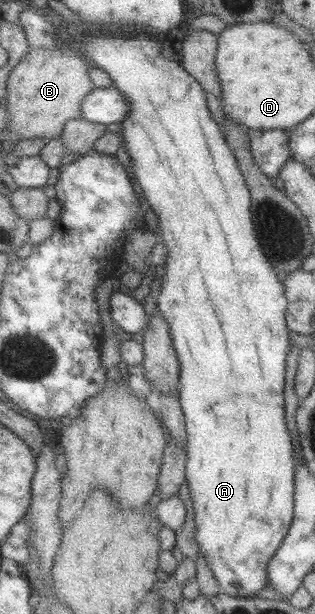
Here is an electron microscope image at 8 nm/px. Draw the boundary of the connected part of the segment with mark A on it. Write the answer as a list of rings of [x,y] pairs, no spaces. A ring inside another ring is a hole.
[[[86,25],[86,28],[74,28],[74,30],[96,30],[94,34],[90,34],[90,36],[72,36],[70,41],[78,48],[80,53],[83,53],[88,60],[91,61],[94,67],[100,68],[100,70],[104,70],[107,72],[112,80],[112,86],[108,88],[94,88],[90,95],[88,96],[86,102],[84,103],[84,118],[88,119],[89,122],[92,123],[99,123],[104,124],[106,126],[110,126],[111,128],[120,129],[122,131],[122,141],[124,143],[124,147],[128,151],[130,155],[130,159],[132,159],[132,163],[134,163],[134,173],[133,177],[137,181],[138,189],[143,191],[145,194],[146,200],[148,201],[149,207],[153,212],[158,216],[158,223],[156,223],[156,227],[159,227],[159,235],[160,240],[164,243],[164,247],[166,247],[166,253],[168,255],[165,256],[165,272],[162,276],[162,284],[160,289],[160,295],[157,300],[157,307],[159,313],[164,317],[164,320],[168,323],[169,326],[169,333],[172,337],[173,347],[175,348],[179,363],[180,363],[180,376],[179,376],[179,389],[177,396],[179,397],[179,401],[185,414],[185,425],[187,428],[187,463],[185,468],[185,478],[189,484],[189,492],[193,502],[193,509],[195,510],[195,523],[196,523],[196,532],[195,538],[200,544],[200,556],[205,556],[207,558],[207,562],[209,563],[209,568],[213,572],[213,576],[218,581],[218,586],[220,587],[220,593],[228,594],[228,596],[234,597],[256,597],[260,596],[260,593],[264,590],[264,588],[270,586],[270,580],[268,579],[268,563],[270,559],[276,554],[278,548],[282,544],[283,538],[287,535],[289,531],[290,525],[293,521],[293,512],[295,507],[295,500],[294,500],[294,491],[295,491],[295,462],[292,459],[294,456],[294,448],[292,446],[292,441],[290,437],[290,430],[286,427],[286,418],[284,417],[284,389],[285,389],[285,382],[286,382],[286,371],[287,371],[287,356],[290,352],[292,340],[290,339],[290,329],[288,328],[286,322],[286,313],[288,308],[288,299],[285,295],[285,288],[283,285],[282,277],[278,274],[277,270],[274,268],[270,259],[264,255],[264,250],[262,250],[262,246],[260,246],[260,242],[256,236],[255,228],[254,228],[254,221],[251,211],[251,192],[249,191],[248,185],[241,174],[240,168],[238,168],[238,164],[234,153],[230,149],[230,146],[226,143],[224,138],[224,134],[222,134],[221,128],[215,122],[214,118],[212,118],[212,114],[207,106],[206,100],[206,93],[203,89],[203,86],[194,78],[182,65],[182,62],[176,61],[170,58],[167,54],[163,53],[162,43],[163,39],[162,36],[158,33],[151,33],[148,31],[132,31],[132,32],[106,32],[106,30],[98,30],[98,28],[94,28],[92,25]]]

